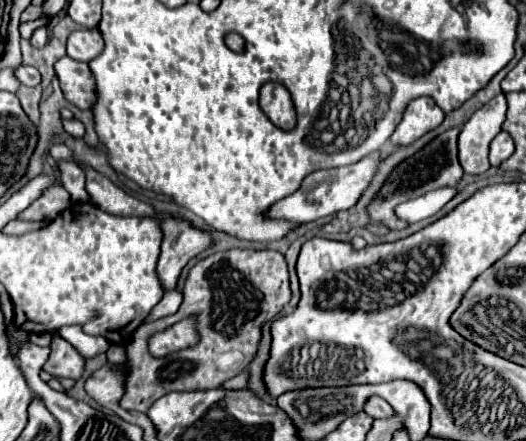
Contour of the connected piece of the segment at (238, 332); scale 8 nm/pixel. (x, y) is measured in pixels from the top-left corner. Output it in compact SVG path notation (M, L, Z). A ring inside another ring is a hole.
M231 249L205 257L189 271L179 311L175 315L141 325L127 343L127 379L121 407L127 411L147 413L147 409L167 393L215 389L227 379L239 375L257 351L261 325L271 321L289 299L291 289L287 263L279 251ZM189 317L195 317L195 327L199 335L197 345L169 353L165 357L153 357L147 349L149 337Z

